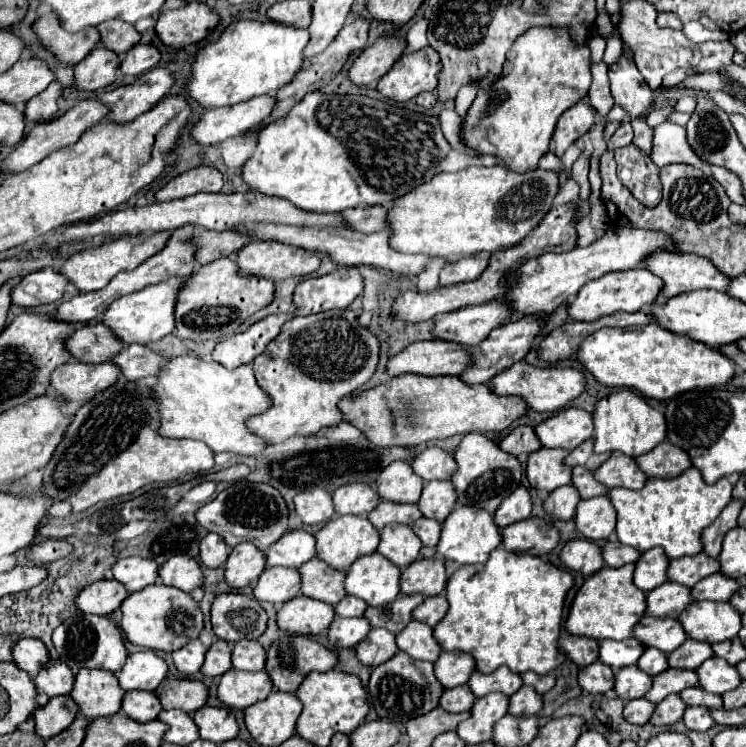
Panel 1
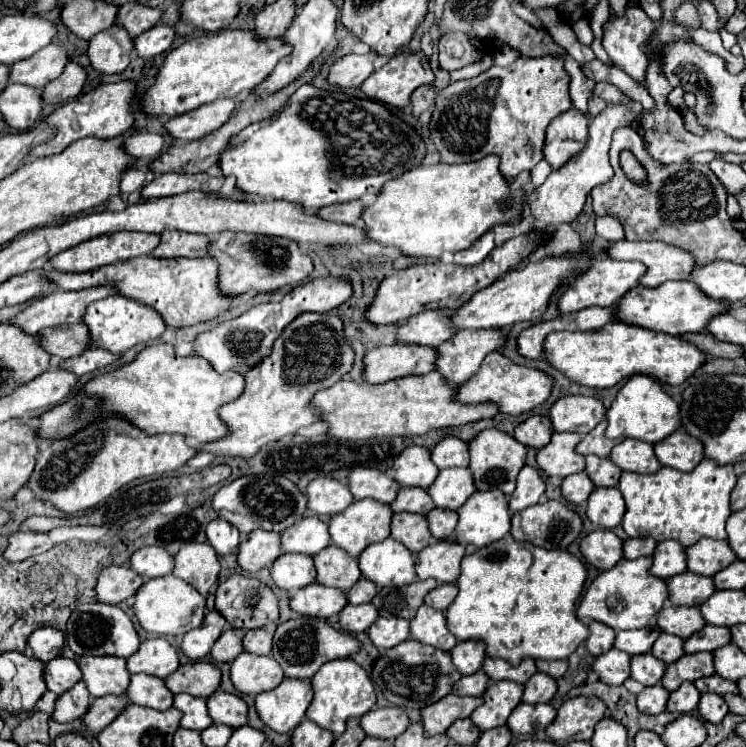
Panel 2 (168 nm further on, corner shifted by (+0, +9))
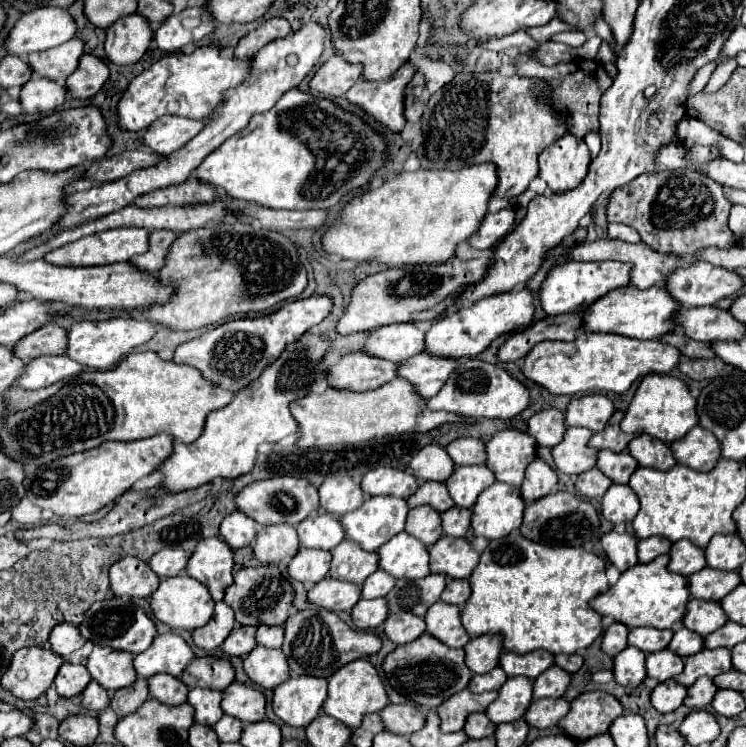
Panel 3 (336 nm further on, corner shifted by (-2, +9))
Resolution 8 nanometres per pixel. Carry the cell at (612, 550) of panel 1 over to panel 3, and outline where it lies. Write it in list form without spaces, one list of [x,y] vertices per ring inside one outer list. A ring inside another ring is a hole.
[[[651,537],[651,539],[643,539],[639,541],[639,561],[647,563],[653,561],[659,555],[669,553],[671,549],[671,541],[667,541],[667,537]]]

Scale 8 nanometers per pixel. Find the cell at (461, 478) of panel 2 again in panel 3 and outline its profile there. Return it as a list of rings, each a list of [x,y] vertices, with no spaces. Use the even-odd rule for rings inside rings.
[[[479,465],[479,467],[457,467],[445,485],[455,503],[475,505],[477,497],[493,483],[495,475],[491,473],[491,469],[487,469],[487,465]]]

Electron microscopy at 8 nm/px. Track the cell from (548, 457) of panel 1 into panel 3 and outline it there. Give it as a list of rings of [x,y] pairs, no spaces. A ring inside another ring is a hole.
[[[569,427],[559,445],[553,447],[553,459],[561,473],[579,475],[587,469],[593,469],[597,463],[597,449],[591,449],[587,441],[591,439],[591,431],[583,427]]]

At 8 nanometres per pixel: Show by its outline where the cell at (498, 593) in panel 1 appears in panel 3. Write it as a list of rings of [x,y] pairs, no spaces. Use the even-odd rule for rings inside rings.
[[[513,531],[487,545],[469,581],[471,597],[461,609],[465,631],[471,637],[503,633],[507,651],[545,649],[573,655],[583,653],[603,633],[601,615],[589,601],[609,589],[605,561],[581,547],[545,547]]]

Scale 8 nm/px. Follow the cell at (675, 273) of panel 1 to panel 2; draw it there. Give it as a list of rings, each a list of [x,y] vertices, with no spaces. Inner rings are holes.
[[[617,241],[607,249],[607,255],[613,259],[641,261],[647,265],[647,273],[641,279],[641,285],[659,287],[671,279],[689,279],[693,273],[695,257],[691,251],[677,249],[673,245],[665,245],[661,241]]]

